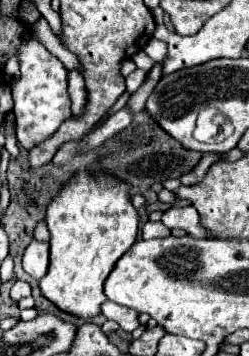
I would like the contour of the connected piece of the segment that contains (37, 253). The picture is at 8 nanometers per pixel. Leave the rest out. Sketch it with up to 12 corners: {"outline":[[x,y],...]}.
{"outline":[[33,240],[23,270],[39,280],[49,266],[49,244]]}

